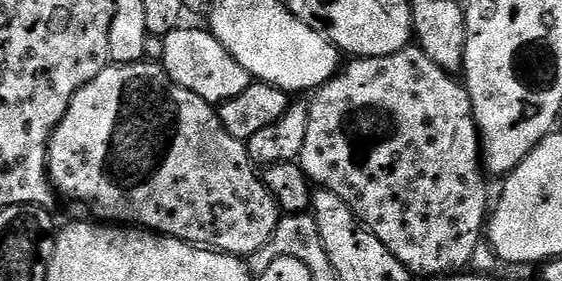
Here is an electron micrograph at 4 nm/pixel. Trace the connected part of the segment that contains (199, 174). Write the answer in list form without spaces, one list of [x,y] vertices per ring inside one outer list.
[[[147,59],[135,60],[133,64],[109,63],[108,67],[98,74],[86,86],[82,86],[74,94],[66,114],[56,124],[48,143],[48,179],[57,193],[69,196],[80,204],[85,204],[93,212],[95,219],[100,222],[123,222],[128,226],[136,226],[160,233],[162,236],[173,236],[176,240],[185,240],[188,244],[203,246],[218,252],[228,252],[232,256],[247,258],[254,250],[262,250],[266,242],[274,234],[281,218],[281,210],[274,202],[270,190],[266,190],[257,165],[250,158],[248,145],[245,141],[226,134],[226,126],[222,126],[219,111],[213,105],[206,103],[198,94],[178,86],[168,77],[168,71],[159,63]]]

